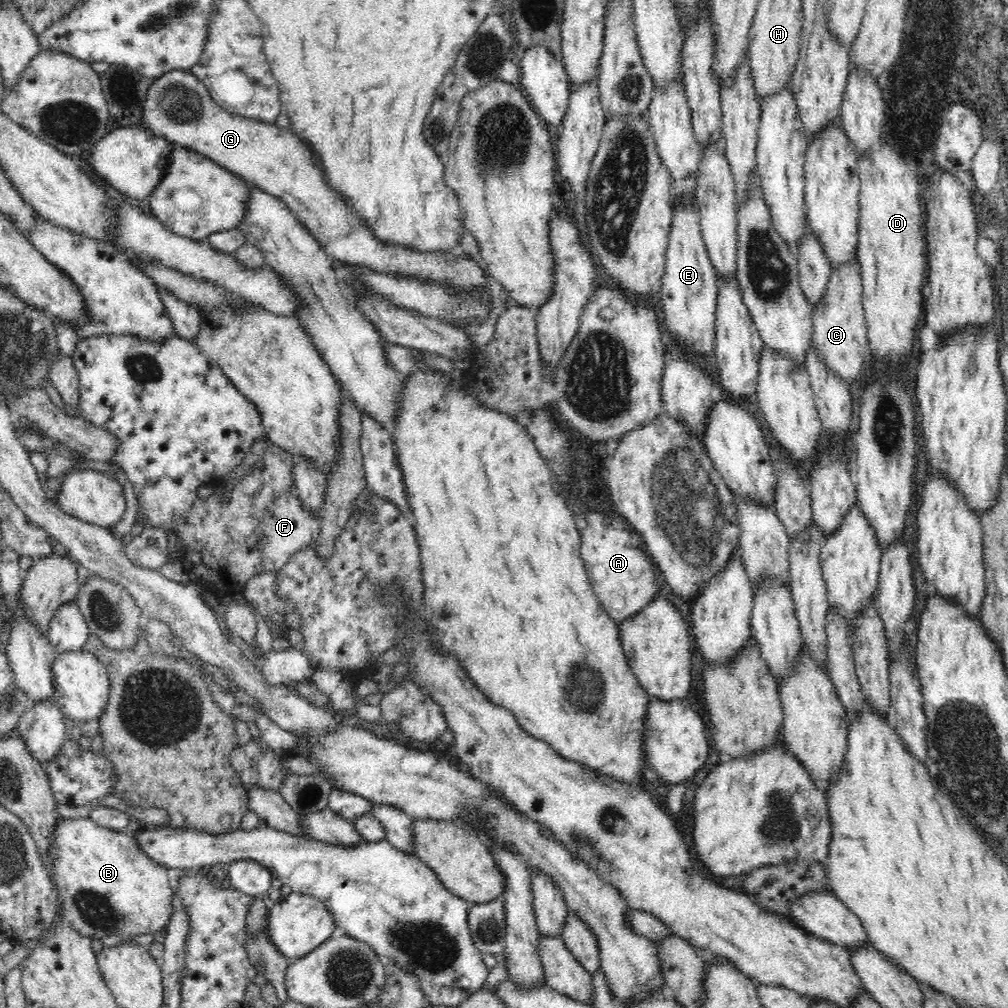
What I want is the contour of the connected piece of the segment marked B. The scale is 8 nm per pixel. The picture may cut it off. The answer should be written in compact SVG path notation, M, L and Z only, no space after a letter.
M60 818L56 822L54 844L50 848L53 880L57 886L62 906L60 923L68 923L82 936L99 939L104 935L120 936L121 942L132 941L134 935L165 932L172 918L173 875L165 866L160 866L140 851L130 831L114 831L98 827L88 818Z

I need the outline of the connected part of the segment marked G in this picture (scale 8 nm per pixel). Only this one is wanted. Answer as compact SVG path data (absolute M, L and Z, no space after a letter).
M173 70L165 72L159 79L154 79L146 92L146 100L143 102L141 125L146 130L151 130L156 136L165 138L168 142L178 147L193 149L198 154L217 162L226 170L241 177L250 186L258 187L268 194L278 197L288 205L288 209L307 228L307 231L320 243L331 259L348 262L352 265L367 267L370 271L394 273L394 275L406 275L422 279L424 283L434 281L460 287L461 292L470 292L470 289L484 287L490 293L489 285L486 285L486 277L476 261L468 257L459 248L450 252L416 252L411 248L380 242L373 235L372 229L360 220L351 208L347 206L345 198L334 192L325 183L322 167L317 156L311 152L309 144L295 134L292 130L278 127L276 123L268 124L258 119L240 116L226 112L216 101L211 98L206 85L200 82L191 71Z

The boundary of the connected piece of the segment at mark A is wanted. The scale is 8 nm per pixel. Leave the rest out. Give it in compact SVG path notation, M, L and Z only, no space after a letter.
M588 512L585 519L587 525L579 529L581 559L601 607L612 620L621 623L646 607L658 595L652 560L642 548L635 548L630 543L631 529L613 528L608 516L598 512Z

